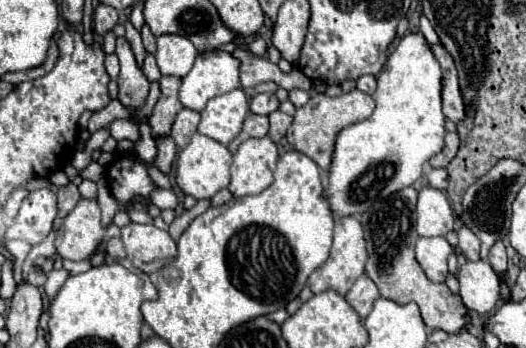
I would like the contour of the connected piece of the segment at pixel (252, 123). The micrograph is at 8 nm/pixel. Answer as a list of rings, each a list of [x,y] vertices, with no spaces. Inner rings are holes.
[[[249,115],[245,119],[245,123],[243,123],[241,133],[227,145],[227,149],[231,153],[235,153],[237,147],[239,147],[239,143],[243,143],[243,141],[247,141],[251,137],[265,137],[267,135],[267,129],[269,129],[269,121],[267,121],[265,115]]]

